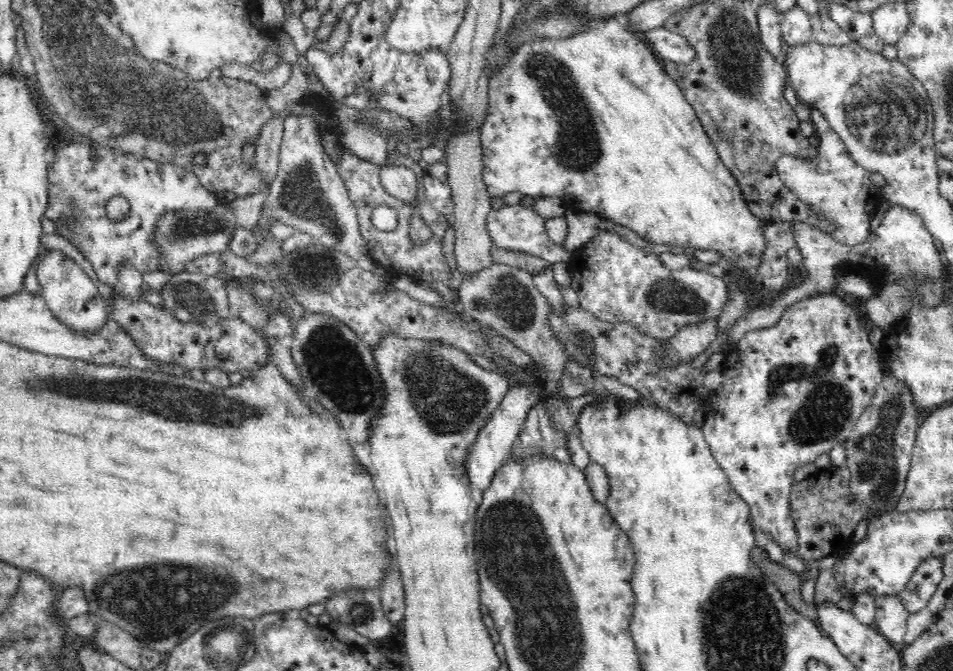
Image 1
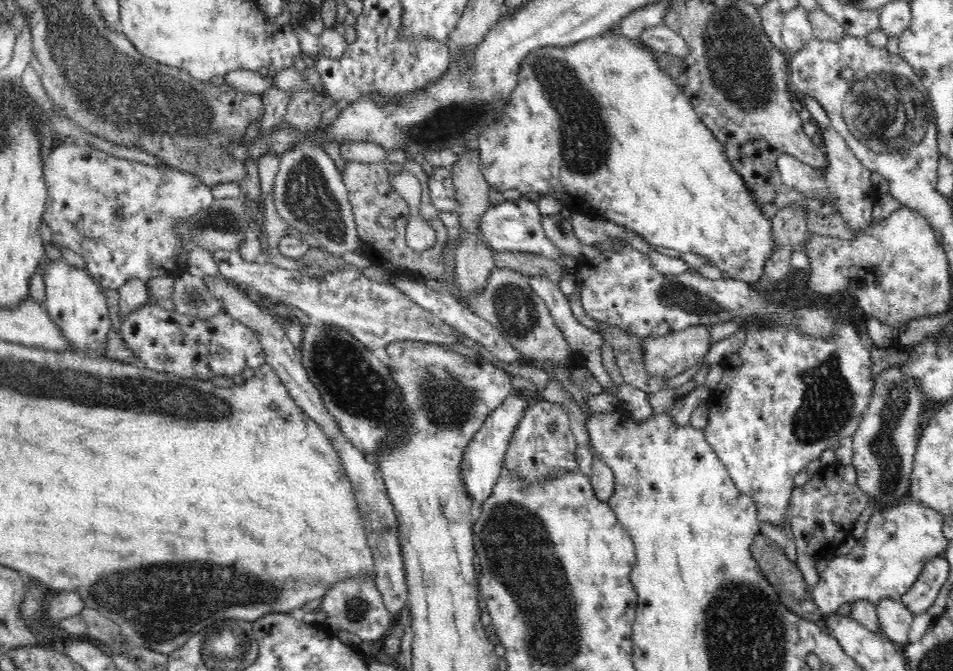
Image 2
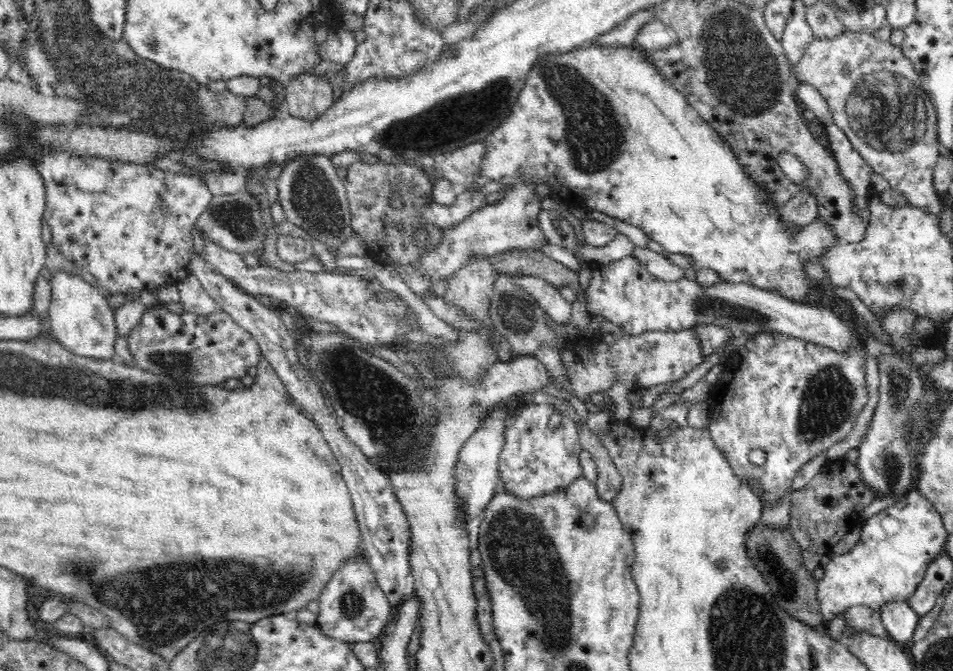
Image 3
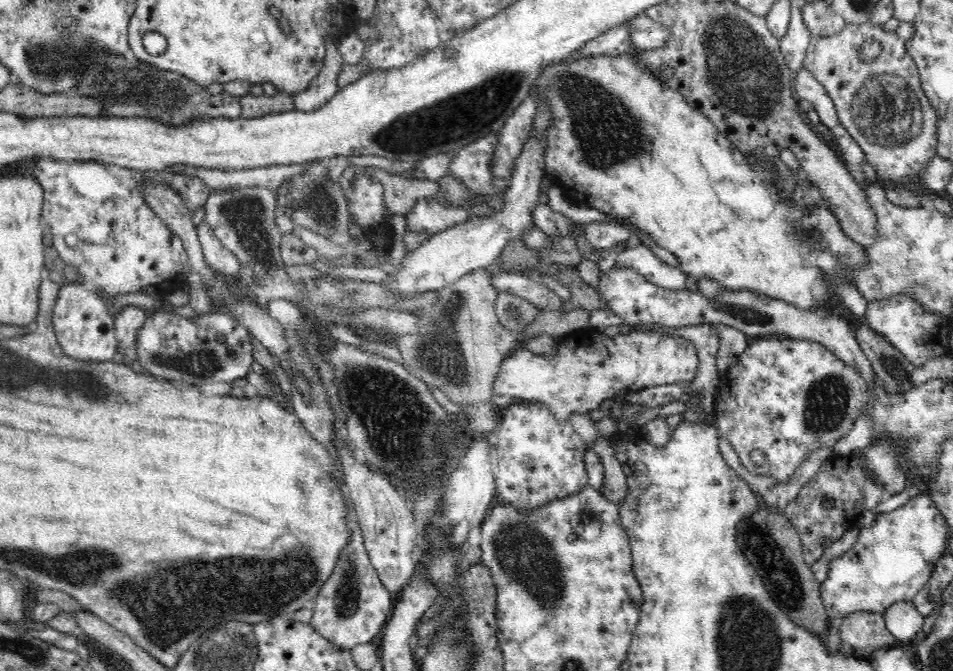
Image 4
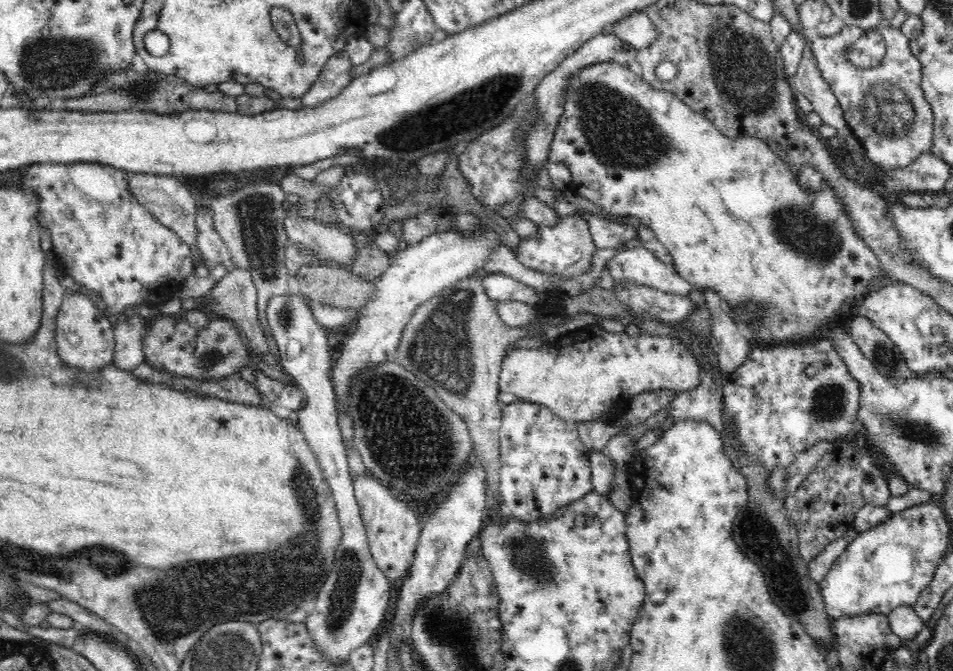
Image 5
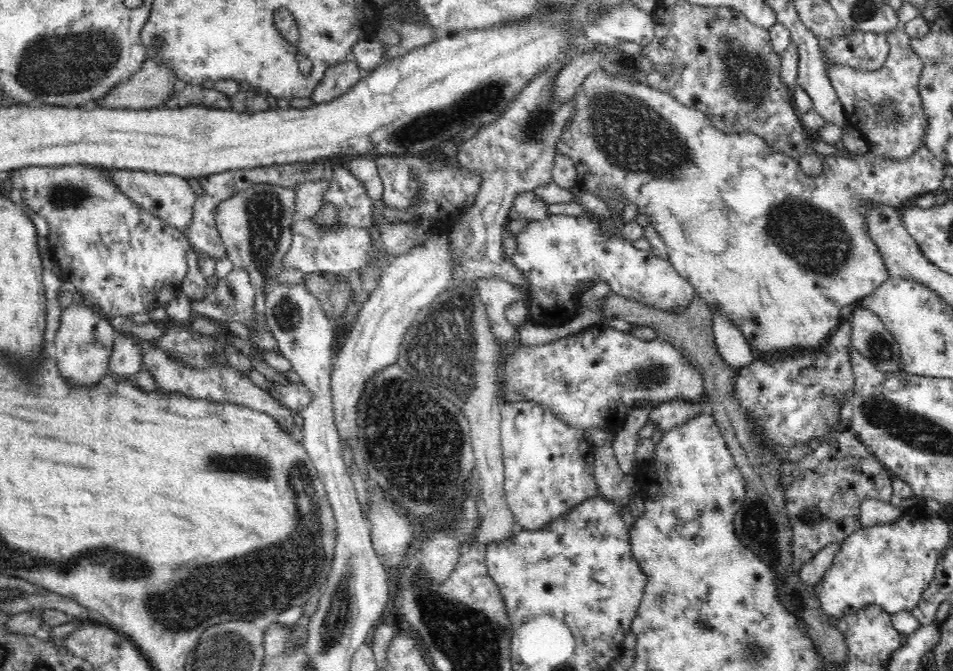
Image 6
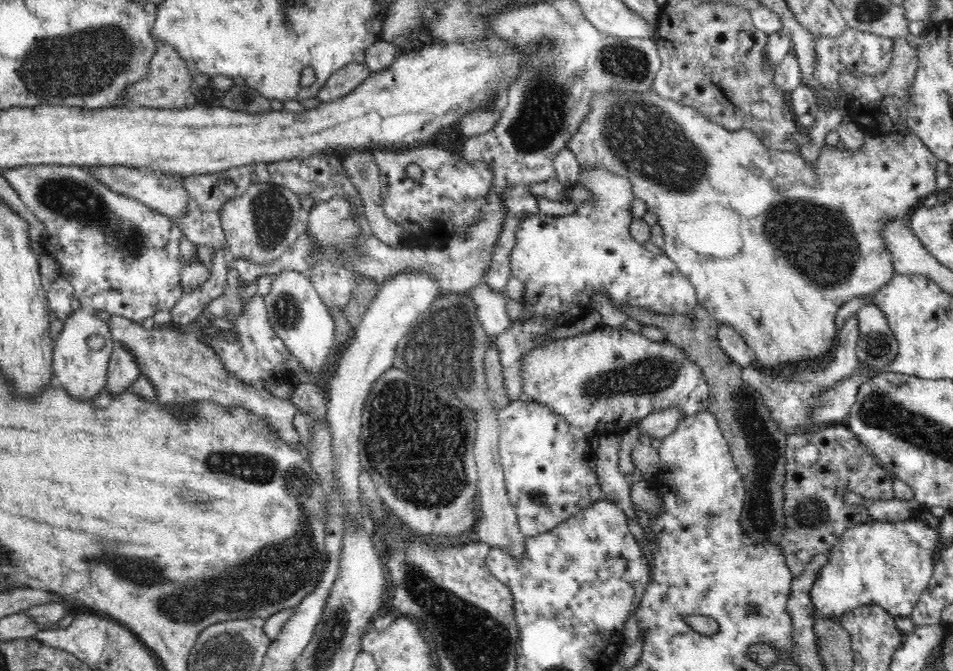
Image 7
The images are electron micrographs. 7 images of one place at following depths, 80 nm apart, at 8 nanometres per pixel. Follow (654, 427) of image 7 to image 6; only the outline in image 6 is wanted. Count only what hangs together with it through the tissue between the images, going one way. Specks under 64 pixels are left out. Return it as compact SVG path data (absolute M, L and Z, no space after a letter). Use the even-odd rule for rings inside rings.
M706 394L704 396L700 404L688 404L670 400L670 402L666 402L652 410L650 416L648 416L648 422L654 422L656 430L664 434L675 426L684 424L690 418L696 418L696 416L700 416L705 412L710 413L709 401Z

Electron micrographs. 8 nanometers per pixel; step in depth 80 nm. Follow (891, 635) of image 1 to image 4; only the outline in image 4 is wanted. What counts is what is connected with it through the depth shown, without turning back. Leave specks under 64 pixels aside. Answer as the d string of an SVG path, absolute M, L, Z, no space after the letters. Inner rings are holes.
M912 602L892 604L884 612L888 631L899 641L911 641L922 630L925 617L918 613Z

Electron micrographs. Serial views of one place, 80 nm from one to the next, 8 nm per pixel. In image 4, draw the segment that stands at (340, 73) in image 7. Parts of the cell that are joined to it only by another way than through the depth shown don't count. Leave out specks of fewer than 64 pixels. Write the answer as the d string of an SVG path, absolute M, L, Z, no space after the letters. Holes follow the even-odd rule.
M324 38L326 54L320 72L308 83L306 90L291 95L294 108L300 112L312 112L324 106L338 92L339 72L345 64L332 38Z

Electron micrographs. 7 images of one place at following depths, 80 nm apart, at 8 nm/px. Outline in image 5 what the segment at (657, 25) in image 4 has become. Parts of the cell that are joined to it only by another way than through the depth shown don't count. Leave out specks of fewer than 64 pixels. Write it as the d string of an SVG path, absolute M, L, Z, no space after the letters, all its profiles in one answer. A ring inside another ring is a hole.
M638 10L614 24L606 26L603 33L612 33L618 36L633 50L648 48L658 38L658 29L645 10Z

